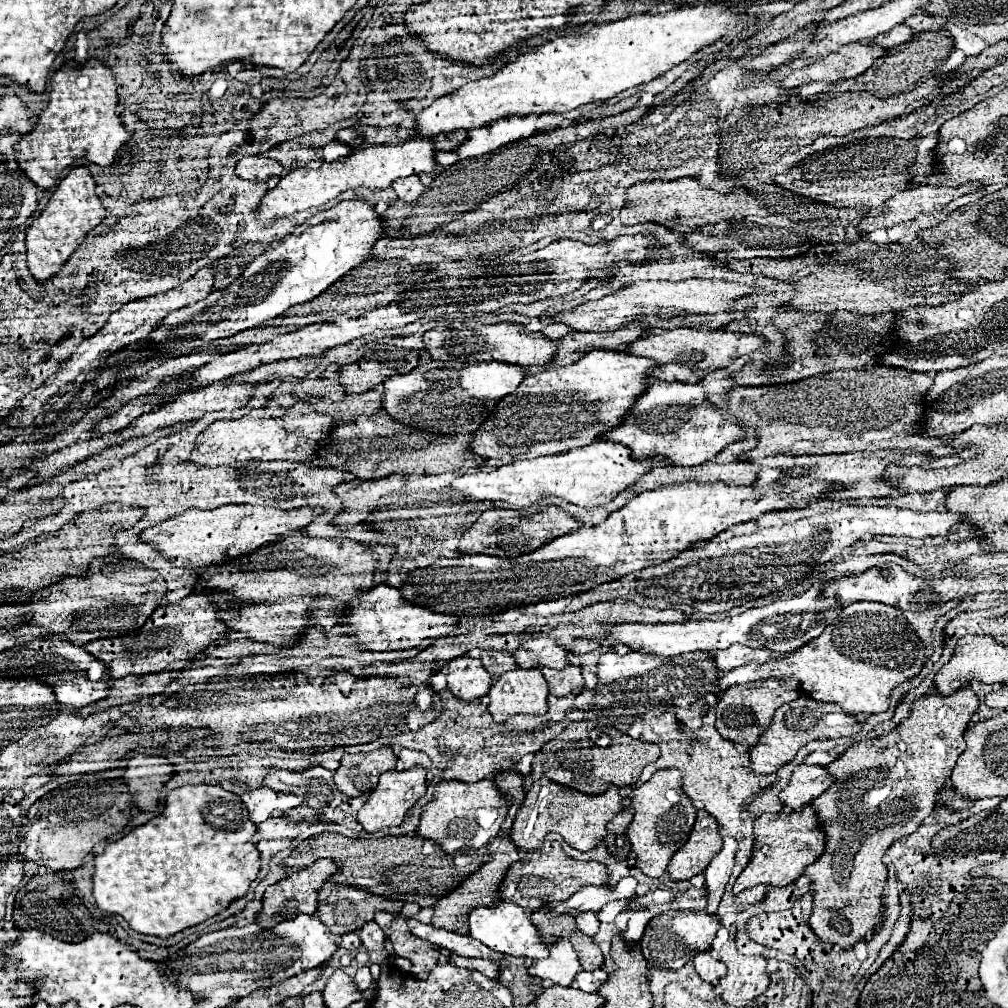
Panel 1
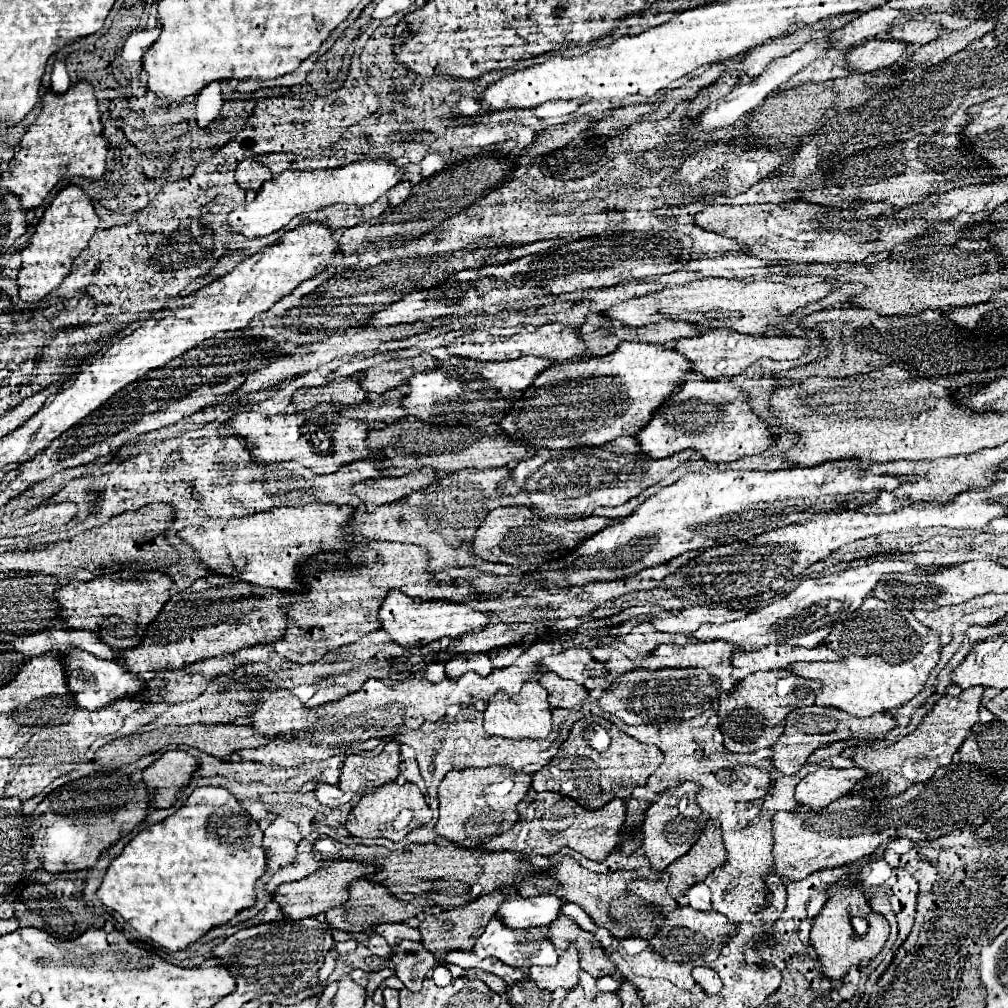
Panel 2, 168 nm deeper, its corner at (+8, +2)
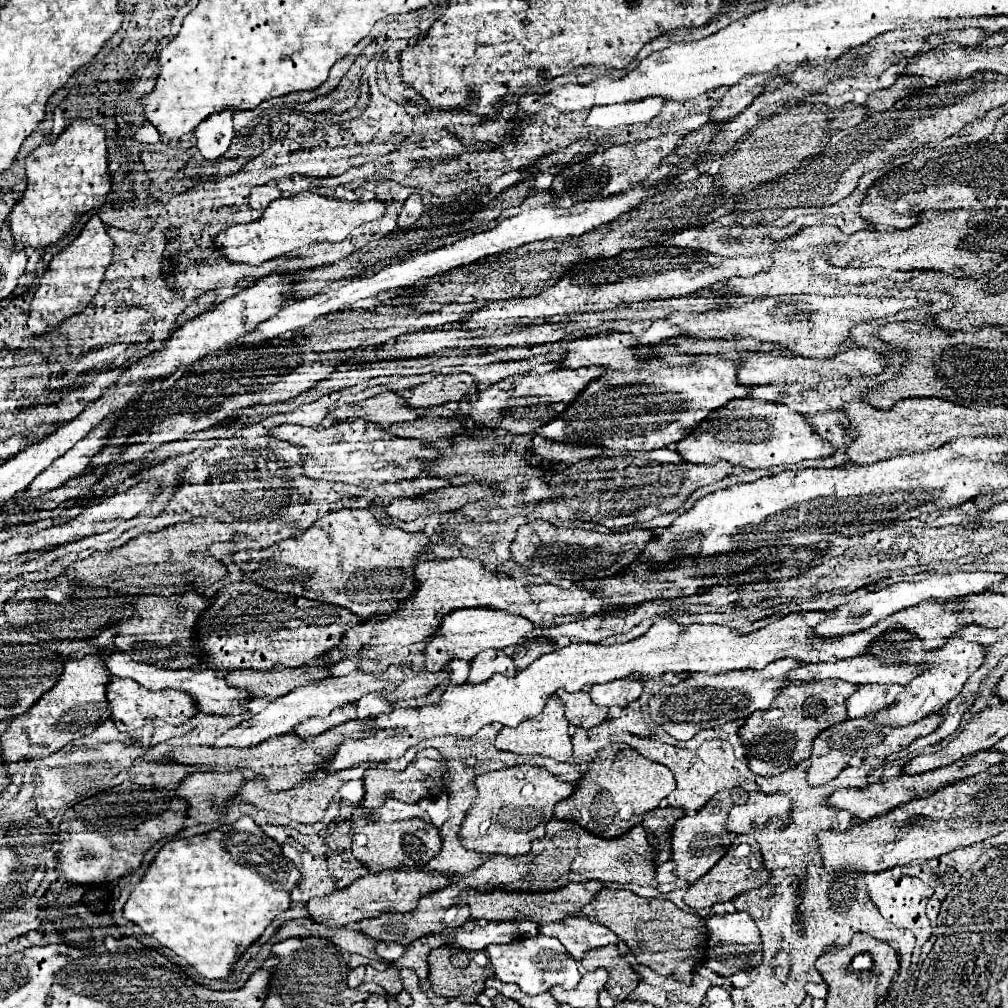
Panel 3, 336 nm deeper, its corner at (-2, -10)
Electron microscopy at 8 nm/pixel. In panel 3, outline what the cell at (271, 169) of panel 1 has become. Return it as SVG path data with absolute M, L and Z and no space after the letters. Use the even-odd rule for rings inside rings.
M267 184L255 186L251 190L251 194L249 194L249 206L259 210L259 212L263 212L269 206L269 202L277 200L279 196L281 196L281 190L275 188L275 186L267 186Z

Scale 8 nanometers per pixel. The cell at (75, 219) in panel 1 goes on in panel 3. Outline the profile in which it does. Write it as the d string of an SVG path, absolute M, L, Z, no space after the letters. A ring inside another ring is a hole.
M91 216L89 222L83 226L79 236L63 248L59 254L53 256L49 262L49 268L41 276L39 286L35 288L35 294L31 298L31 310L27 326L33 336L55 332L61 320L79 314L85 310L85 306L91 302L95 292L99 290L103 282L103 272L111 264L113 258L113 240L105 230L105 224L99 220L99 216Z

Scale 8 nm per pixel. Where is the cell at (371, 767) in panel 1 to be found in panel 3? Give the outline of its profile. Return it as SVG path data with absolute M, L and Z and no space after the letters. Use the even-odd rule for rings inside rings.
M435 748L419 750L415 760L401 772L397 772L397 770L381 770L381 768L367 768L365 776L363 776L365 796L361 800L361 806L377 808L387 798L397 798L401 802L417 802L421 798L433 798L443 788L443 782L441 782L443 772L445 772L445 762L443 762L441 754Z

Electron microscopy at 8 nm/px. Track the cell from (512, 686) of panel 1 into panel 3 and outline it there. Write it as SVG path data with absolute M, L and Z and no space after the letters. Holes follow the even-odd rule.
M551 696L551 700L547 700L539 716L525 720L517 728L503 728L495 738L495 746L499 750L509 750L515 754L541 754L541 756L549 756L559 762L565 762L571 756L571 738L567 734L567 726L569 722L563 716L563 704L555 696Z

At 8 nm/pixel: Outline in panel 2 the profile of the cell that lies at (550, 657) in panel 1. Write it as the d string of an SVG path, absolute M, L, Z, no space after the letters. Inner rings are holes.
M571 648L571 650L565 650L563 654L549 656L543 668L559 674L561 678L575 680L577 684L585 684L587 678L603 678L609 674L601 662L593 660L581 648Z

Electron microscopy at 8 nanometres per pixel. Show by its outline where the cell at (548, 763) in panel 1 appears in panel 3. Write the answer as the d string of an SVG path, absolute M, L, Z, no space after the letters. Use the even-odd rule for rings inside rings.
M609 742L609 746L595 754L587 772L575 782L573 794L555 804L555 816L559 820L575 820L597 836L615 838L641 824L643 814L657 808L673 790L675 776L667 766L645 758L627 744Z

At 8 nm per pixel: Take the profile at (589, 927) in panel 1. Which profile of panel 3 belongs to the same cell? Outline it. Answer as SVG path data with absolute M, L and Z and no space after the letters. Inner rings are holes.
M567 916L559 922L541 924L539 932L557 938L575 960L581 960L583 954L591 948L619 942L617 936L607 926L597 924L587 916Z

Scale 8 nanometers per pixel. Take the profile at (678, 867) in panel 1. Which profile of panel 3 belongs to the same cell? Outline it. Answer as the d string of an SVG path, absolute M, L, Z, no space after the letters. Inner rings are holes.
M747 834L745 836L735 836L727 854L705 876L701 876L697 882L693 882L689 886L683 900L693 910L695 908L697 910L711 908L715 902L727 902L741 892L747 892L747 890L753 890L753 888L765 884L767 878L769 878L769 872L763 870L763 860L759 856L759 846L755 844L753 836L747 836Z

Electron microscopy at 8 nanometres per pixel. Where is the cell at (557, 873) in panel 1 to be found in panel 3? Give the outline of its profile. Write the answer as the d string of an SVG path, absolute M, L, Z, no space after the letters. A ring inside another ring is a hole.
M603 888L595 894L595 898L581 908L581 914L605 924L613 934L629 946L635 954L637 962L643 966L651 966L659 974L673 974L679 980L689 982L691 970L703 960L703 956L693 956L693 952L701 952L705 948L705 922L693 914L683 912L671 900L663 898L641 898L629 890L611 890Z

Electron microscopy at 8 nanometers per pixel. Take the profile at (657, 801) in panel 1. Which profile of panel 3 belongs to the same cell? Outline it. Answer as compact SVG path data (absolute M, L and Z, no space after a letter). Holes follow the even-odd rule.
M723 790L717 792L697 814L683 816L675 822L671 832L671 860L675 862L675 876L681 880L687 880L689 884L695 882L699 876L703 876L719 858L725 856L733 836L725 830L725 820L729 814L729 808L733 804L747 802L747 792L741 790Z

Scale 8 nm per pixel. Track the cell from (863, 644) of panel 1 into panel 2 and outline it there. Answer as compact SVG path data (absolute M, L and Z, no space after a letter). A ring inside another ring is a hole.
M879 598L865 600L853 616L837 624L829 638L825 638L825 644L841 652L843 662L793 664L791 670L797 672L797 676L813 678L823 684L815 702L817 706L839 708L859 718L899 708L917 696L939 662L943 646L937 630L923 626L909 610L901 610Z

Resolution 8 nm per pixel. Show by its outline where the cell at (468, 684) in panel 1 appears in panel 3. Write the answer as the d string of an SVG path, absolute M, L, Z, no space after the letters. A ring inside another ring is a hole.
M501 650L481 652L471 660L471 670L469 670L467 684L481 684L483 680L487 680L495 672L503 672L507 676L513 676L517 672L517 668L511 662L511 658L505 656Z

